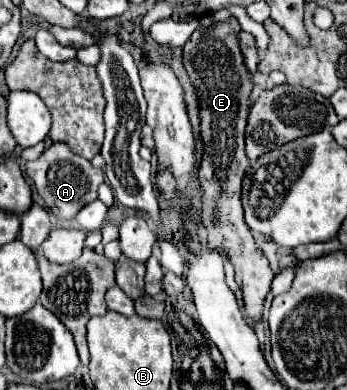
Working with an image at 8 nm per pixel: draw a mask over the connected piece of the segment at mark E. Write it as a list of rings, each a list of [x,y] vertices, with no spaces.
[[[235,17],[211,27],[193,31],[183,45],[183,65],[197,91],[199,117],[201,117],[201,141],[203,155],[197,171],[201,183],[201,225],[207,235],[207,249],[225,255],[233,269],[235,281],[241,285],[245,311],[251,319],[259,319],[263,313],[263,301],[269,293],[273,271],[261,247],[255,243],[249,227],[243,219],[241,207],[241,181],[249,167],[245,155],[245,125],[249,117],[249,95],[253,91],[253,75],[245,67],[241,47],[237,43],[241,25]]]

